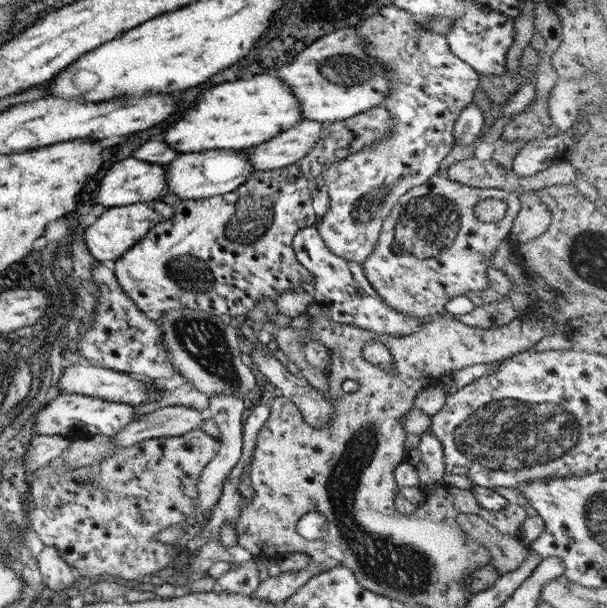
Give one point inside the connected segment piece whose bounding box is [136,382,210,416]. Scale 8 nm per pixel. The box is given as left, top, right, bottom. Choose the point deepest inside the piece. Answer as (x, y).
(186, 395)

